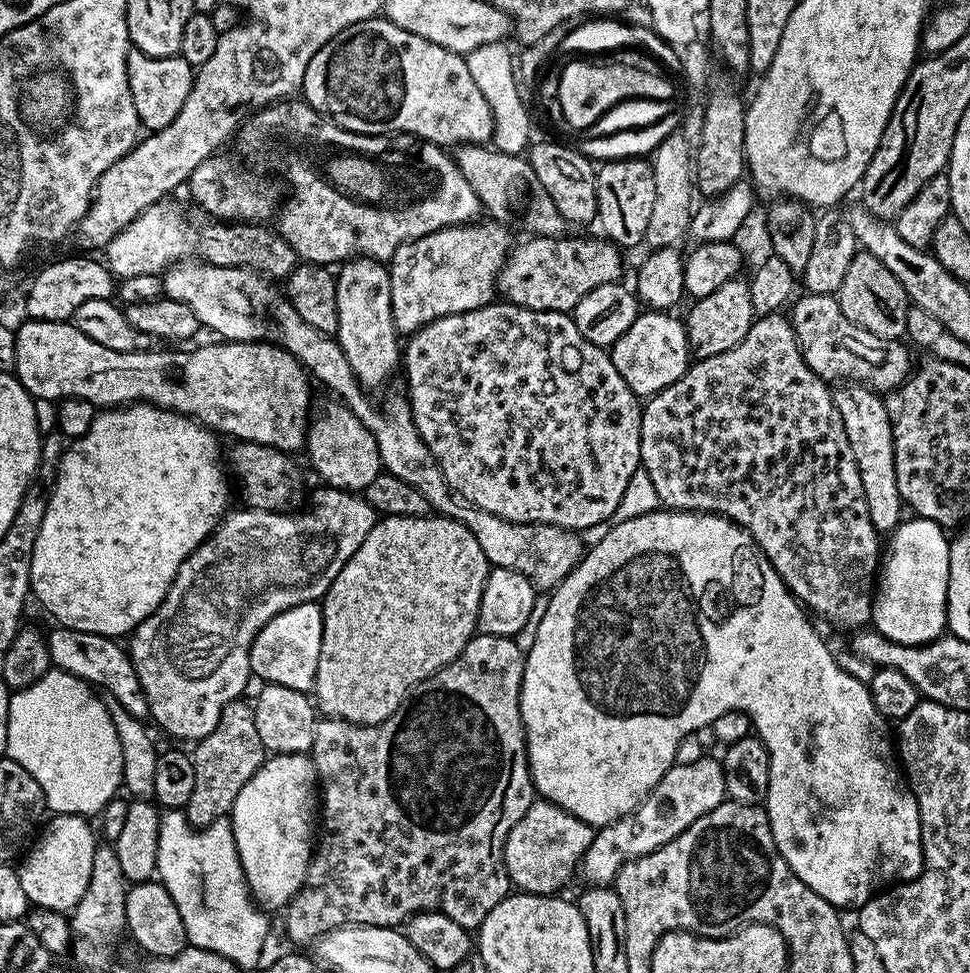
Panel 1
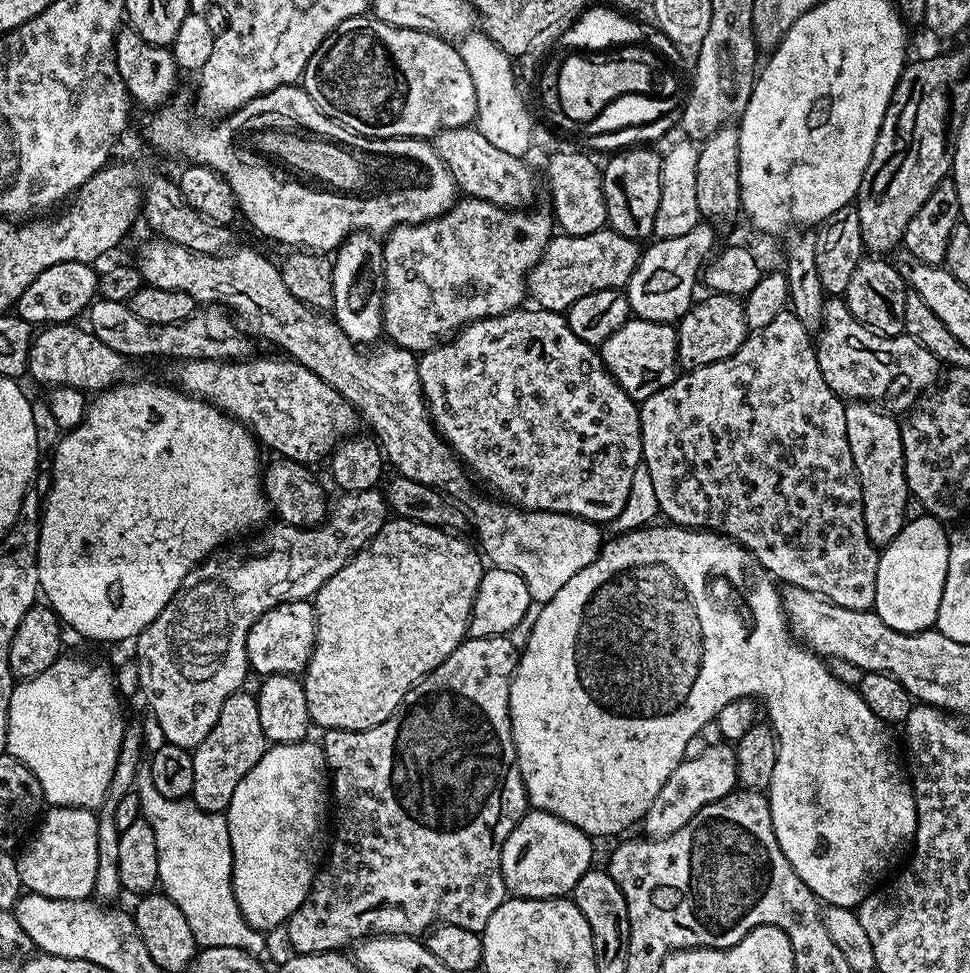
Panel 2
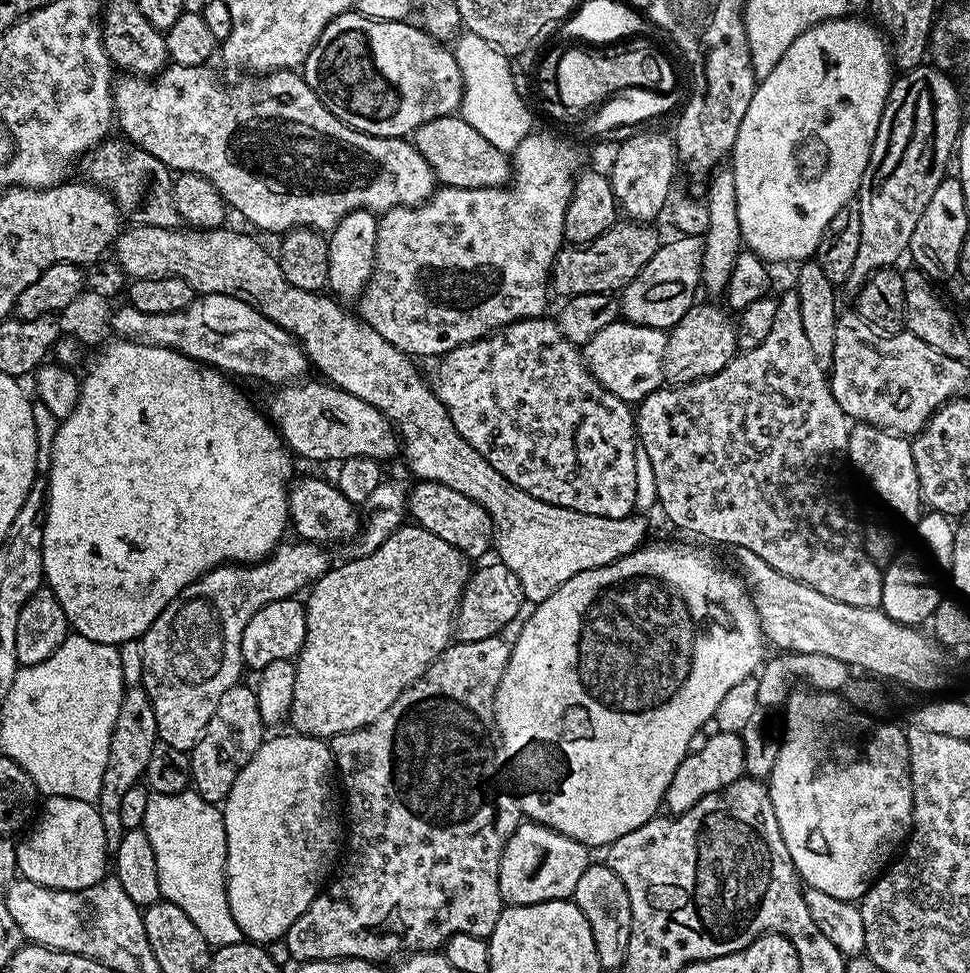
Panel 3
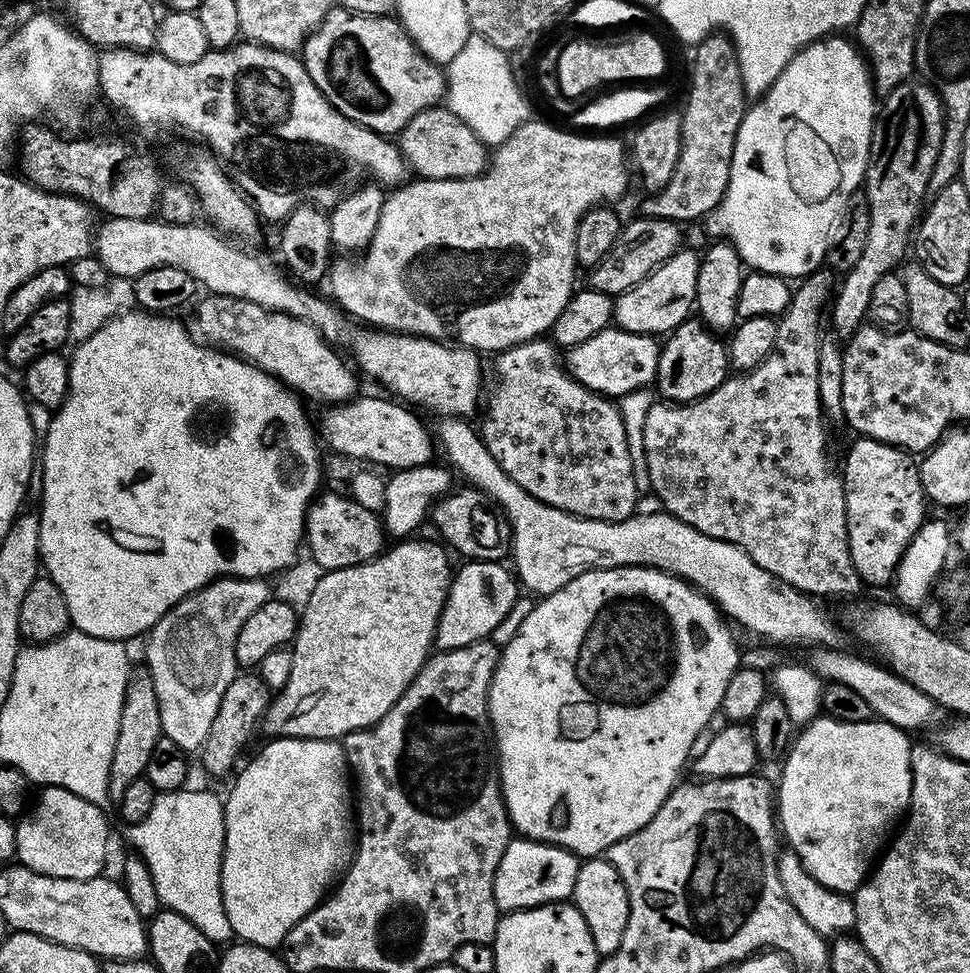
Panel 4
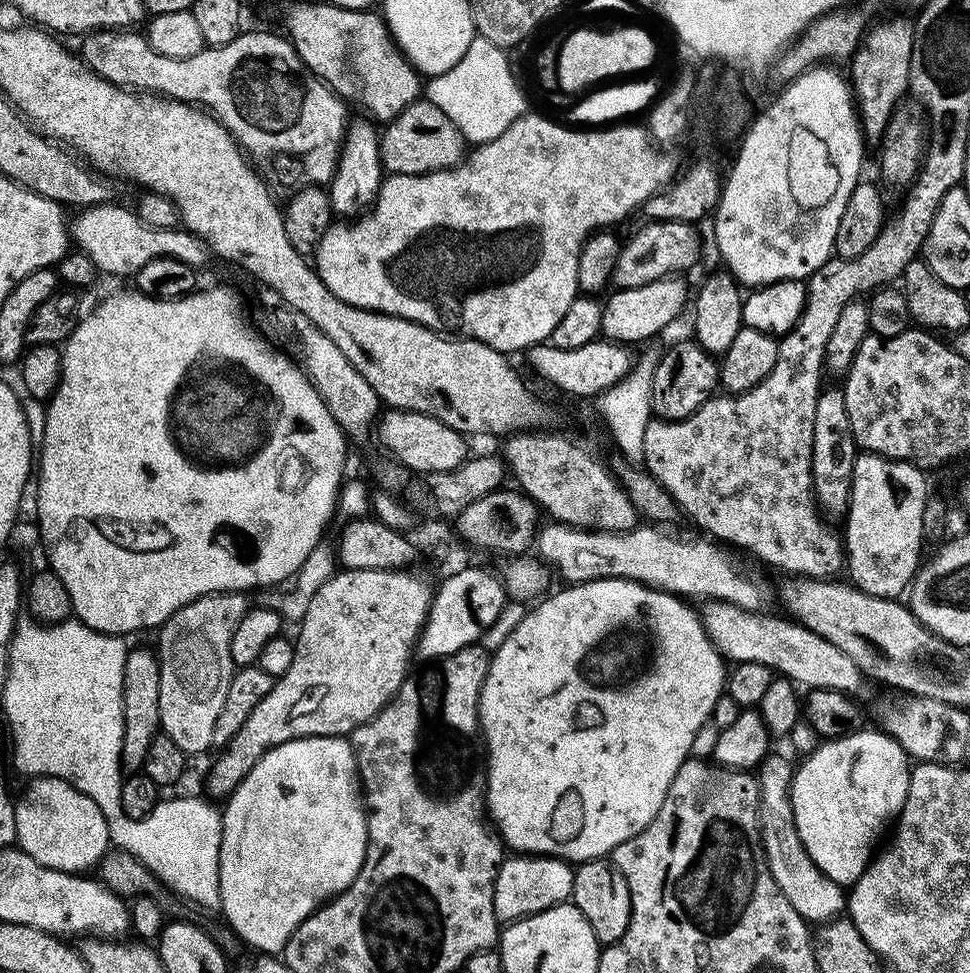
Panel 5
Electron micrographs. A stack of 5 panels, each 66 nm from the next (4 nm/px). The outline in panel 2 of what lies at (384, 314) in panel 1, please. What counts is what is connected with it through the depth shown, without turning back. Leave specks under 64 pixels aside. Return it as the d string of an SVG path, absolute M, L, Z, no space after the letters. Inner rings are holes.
M353 232L331 257L334 302L330 312L357 346L372 346L384 332L384 245L371 232Z

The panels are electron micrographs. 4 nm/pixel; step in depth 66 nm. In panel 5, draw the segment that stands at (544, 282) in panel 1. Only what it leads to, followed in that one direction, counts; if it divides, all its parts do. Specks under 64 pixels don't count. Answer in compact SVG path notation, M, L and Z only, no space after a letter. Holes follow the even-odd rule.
M658 220L645 225L623 241L611 279L617 289L641 288L673 274L684 274L700 260L700 236L689 221Z

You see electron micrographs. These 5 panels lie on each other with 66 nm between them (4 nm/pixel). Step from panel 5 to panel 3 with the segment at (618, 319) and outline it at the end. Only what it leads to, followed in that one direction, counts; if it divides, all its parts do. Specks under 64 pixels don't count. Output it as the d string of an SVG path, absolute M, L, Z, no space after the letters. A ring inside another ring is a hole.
M677 235L677 240L661 243L659 250L622 293L622 316L632 324L670 329L678 318L697 303L696 288L701 287L700 263L704 241L698 236Z

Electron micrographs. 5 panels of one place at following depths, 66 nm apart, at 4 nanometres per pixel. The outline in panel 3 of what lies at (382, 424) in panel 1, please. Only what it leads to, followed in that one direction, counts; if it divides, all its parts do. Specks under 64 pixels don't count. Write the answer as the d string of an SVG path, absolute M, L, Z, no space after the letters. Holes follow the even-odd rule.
M128 226L121 231L116 238L114 245L114 259L117 264L122 266L122 270L130 278L138 280L149 280L152 276L181 276L186 282L190 282L190 286L196 289L197 293L203 294L206 292L217 292L218 294L230 294L234 298L238 298L242 302L246 302L250 306L254 306L266 318L270 318L270 322L274 322L278 326L285 328L289 334L296 337L300 347L304 349L304 353L308 355L309 363L318 368L322 373L323 379L327 383L335 384L336 387L346 390L350 394L354 394L354 398L362 398L362 402L370 402L370 406L374 406L381 412L385 418L392 424L393 428L398 433L399 443L402 445L402 456L404 452L404 460L408 463L410 471L420 480L433 480L442 486L450 486L450 490L458 490L458 494L466 494L466 498L470 498L474 502L478 502L478 506L482 506L488 512L492 519L492 527L494 529L494 552L497 552L499 563L505 564L507 568L518 578L520 589L524 592L524 599L529 600L531 604L538 605L546 598L550 598L550 594L554 594L554 590L558 590L558 586L562 586L566 582L570 582L570 578L574 578L574 574L582 574L586 570L594 570L601 568L607 564L613 564L618 558L630 555L645 543L644 535L647 534L648 528L642 521L636 520L635 515L627 516L626 518L598 518L598 514L582 514L578 510L566 510L562 506L550 506L550 502L542 502L538 498L534 498L530 494L526 494L526 490L518 490L518 486L511 484L506 478L502 478L502 474L498 474L498 470L494 470L494 466L490 466L490 462L486 462L486 458L482 458L482 454L478 454L478 450L474 450L474 446L470 446L470 442L466 442L466 438L462 438L462 434L458 434L458 430L454 426L454 422L450 418L450 414L446 410L446 406L438 397L432 393L429 381L420 377L420 372L415 368L413 357L406 355L402 350L398 350L394 346L390 346L390 342L386 342L386 338L382 338L382 334L378 334L378 330L374 330L370 325L361 323L355 315L353 317L347 312L343 303L337 302L331 295L321 294L319 292L311 292L310 290L298 290L298 286L290 286L290 282L286 282L286 274L282 274L280 269L280 261L275 255L272 256L255 240L252 236L243 236L240 232L231 232L231 227L213 228L211 230L181 230L180 228L159 228L158 226Z

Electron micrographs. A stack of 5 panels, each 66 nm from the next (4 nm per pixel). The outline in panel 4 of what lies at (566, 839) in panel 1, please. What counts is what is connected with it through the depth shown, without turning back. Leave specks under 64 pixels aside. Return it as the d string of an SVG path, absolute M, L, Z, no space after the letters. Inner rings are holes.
M513 838L508 841L502 854L502 862L498 862L498 870L494 874L494 902L501 913L521 912L527 908L540 908L543 904L559 904L567 901L574 890L574 878L578 878L581 861L572 852L559 848L557 844L543 844L537 840Z

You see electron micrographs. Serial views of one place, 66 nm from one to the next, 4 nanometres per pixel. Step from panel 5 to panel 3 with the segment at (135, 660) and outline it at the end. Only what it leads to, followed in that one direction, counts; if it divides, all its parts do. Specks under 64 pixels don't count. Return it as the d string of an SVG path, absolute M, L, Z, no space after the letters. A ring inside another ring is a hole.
M143 686L129 687L122 698L122 706L118 710L118 722L114 726L114 734L110 738L110 758L106 762L106 774L102 778L102 790L98 801L102 830L106 830L106 842L109 849L115 850L118 842L124 837L126 829L122 826L122 818L118 814L118 809L122 806L122 797L130 791L130 786L144 780L144 771L146 766L150 766L150 754L154 751L157 739L156 715L148 692Z

